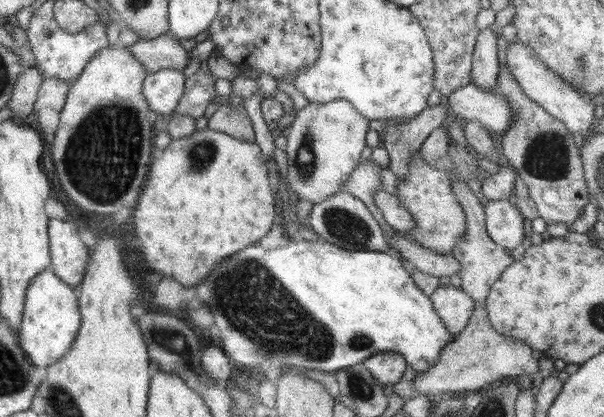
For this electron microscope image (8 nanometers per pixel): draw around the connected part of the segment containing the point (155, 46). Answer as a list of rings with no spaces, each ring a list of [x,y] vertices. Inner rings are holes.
[[[170,33],[161,34],[158,38],[140,39],[127,50],[143,63],[148,73],[161,68],[183,71],[190,62],[189,52]]]

